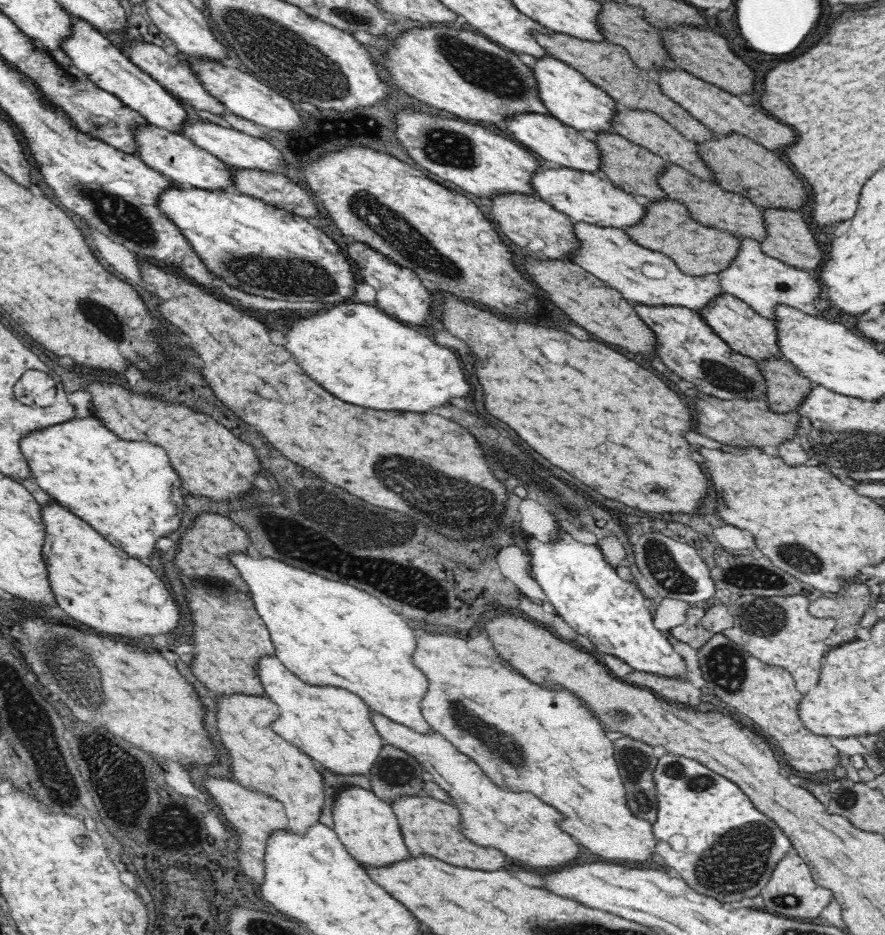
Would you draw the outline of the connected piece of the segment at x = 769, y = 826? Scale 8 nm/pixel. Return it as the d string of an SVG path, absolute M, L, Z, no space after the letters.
M667 753L658 759L653 781L658 799L658 818L653 821L653 833L658 840L655 853L660 854L666 865L674 868L698 894L723 903L736 902L742 898L752 899L760 895L768 884L777 862L787 852L794 850L780 828L762 812L758 812L734 782L718 776L697 760Z

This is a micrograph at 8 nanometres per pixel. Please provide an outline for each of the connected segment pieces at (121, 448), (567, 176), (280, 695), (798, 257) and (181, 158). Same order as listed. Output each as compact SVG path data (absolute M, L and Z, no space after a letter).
M92 415L70 419L40 432L30 432L19 448L34 480L50 499L86 521L129 556L146 562L144 558L152 556L156 550L156 540L168 536L180 526L181 513L185 508L185 496L180 491L183 484L170 466L166 451L157 444L122 440L114 436L113 431L100 425L98 418Z
M540 167L531 176L531 185L537 196L574 223L590 223L605 228L632 228L646 218L648 208L644 200L627 193L601 174L571 168Z
M263 656L257 666L266 696L280 708L280 717L271 724L273 731L328 771L368 777L382 746L386 745L370 719L372 710L344 688L305 684L274 656Z
M761 208L761 210L766 224L766 238L759 244L764 253L806 272L816 273L824 266L826 260L822 255L824 252L818 246L817 236L813 234L801 214L786 208Z
M148 123L135 130L133 141L137 144L137 156L156 172L170 178L174 183L192 186L209 191L228 191L233 189L231 168L207 150L200 148L194 141L180 133L173 133Z

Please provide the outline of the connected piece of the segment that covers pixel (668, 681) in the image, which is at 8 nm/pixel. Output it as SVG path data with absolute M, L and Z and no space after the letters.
M632 670L620 680L648 689L657 697L682 706L692 708L702 701L703 690L698 690L689 680L681 680L680 677L660 677L652 673Z

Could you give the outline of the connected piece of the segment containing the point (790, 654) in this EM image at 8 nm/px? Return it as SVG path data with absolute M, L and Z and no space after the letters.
M744 595L729 605L733 627L722 633L764 664L788 670L798 692L806 694L818 684L825 653L832 648L825 640L836 626L835 618L812 616L809 604L804 595Z

